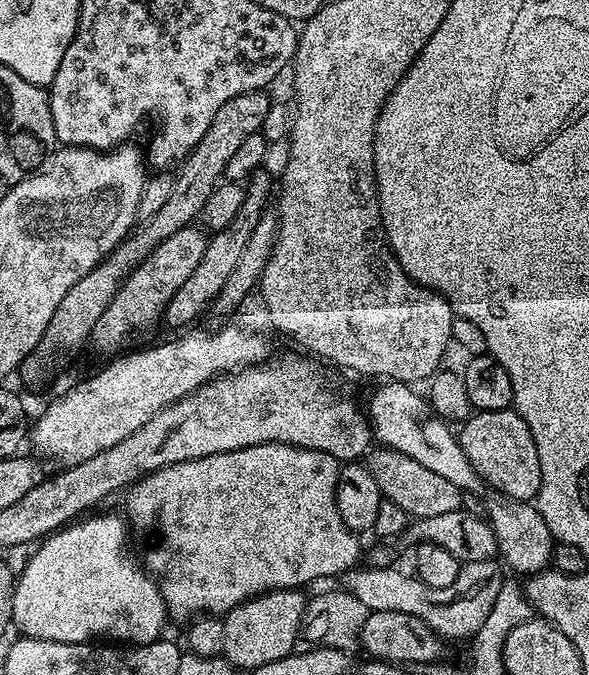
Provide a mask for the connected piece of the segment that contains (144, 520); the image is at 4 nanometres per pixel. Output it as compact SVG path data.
M259 444L242 450L198 458L194 462L171 464L162 470L150 473L143 480L137 480L126 492L126 497L128 496L126 516L135 531L137 528L138 531L145 532L152 539L148 553L142 556L142 563L158 581L169 617L173 621L188 622L205 614L223 614L229 612L235 604L240 604L244 600L252 600L264 592L275 592L278 588L299 589L304 586L300 584L312 584L315 580L324 580L327 576L340 576L343 572L351 573L359 565L356 563L360 560L361 537L350 531L346 522L342 522L342 516L338 514L336 483L340 469L341 465L328 452L297 448L294 444Z

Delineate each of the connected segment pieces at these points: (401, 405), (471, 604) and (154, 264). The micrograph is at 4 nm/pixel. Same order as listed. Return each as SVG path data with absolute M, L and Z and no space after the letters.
M389 381L382 384L366 403L366 414L373 437L383 447L398 450L434 474L441 475L446 481L458 486L461 492L479 493L485 504L486 519L496 532L498 556L505 565L509 564L516 572L535 574L549 567L554 547L552 531L546 526L542 514L535 503L504 496L498 490L485 486L484 480L470 465L457 435L444 420L437 417L427 399L416 392L411 385L400 381Z
M496 560L464 564L458 578L454 578L454 582L445 588L426 586L412 574L403 576L396 566L369 567L368 572L356 570L351 573L350 590L358 598L358 602L362 602L362 606L368 608L369 612L398 610L402 614L410 614L418 618L445 641L464 639L467 641L486 621L486 616L493 609L499 588L506 581L503 575L500 576L499 567L501 568L501 565Z
M189 226L178 230L170 238L166 238L134 269L124 280L120 288L114 294L110 306L98 318L90 337L91 347L96 347L100 352L112 352L108 354L120 354L129 347L128 343L135 338L139 332L148 332L157 323L161 323L164 308L174 298L174 290L194 274L194 268L202 262L204 252L207 250L208 240L206 236Z

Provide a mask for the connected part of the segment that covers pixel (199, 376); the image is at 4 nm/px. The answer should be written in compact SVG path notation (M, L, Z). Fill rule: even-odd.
M220 328L212 333L192 331L196 330L177 335L180 337L169 344L117 355L109 359L112 361L101 372L74 385L37 420L35 417L30 428L31 451L45 461L61 460L59 463L64 466L86 462L86 458L102 454L110 446L118 446L122 438L130 438L130 434L142 430L163 408L198 391L217 376L251 368L269 359L268 340L256 332L244 328Z

